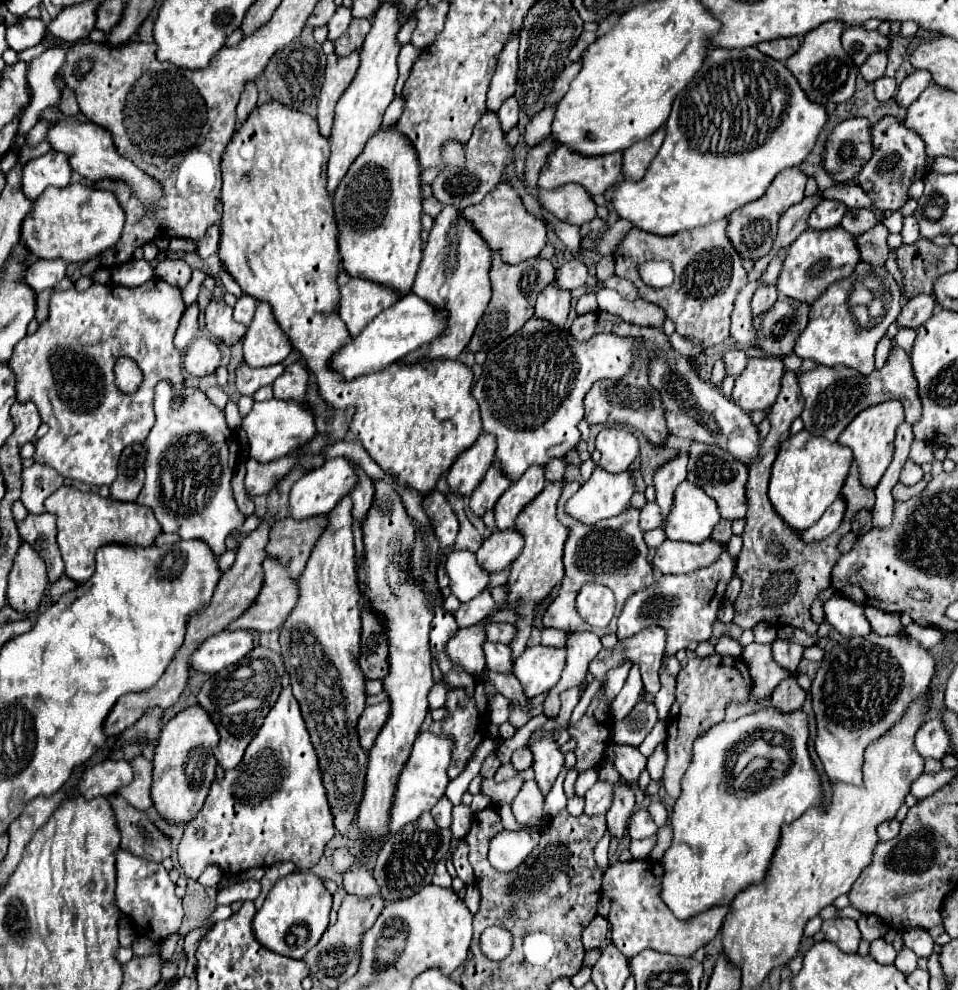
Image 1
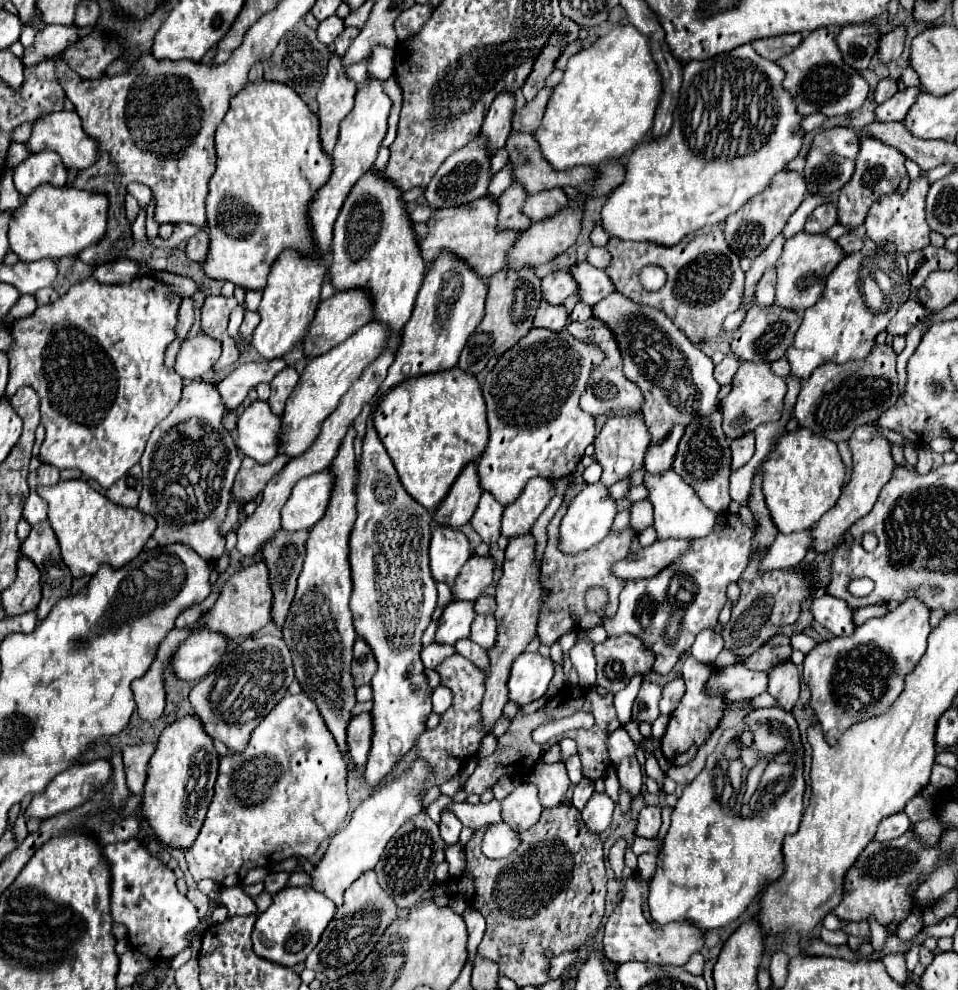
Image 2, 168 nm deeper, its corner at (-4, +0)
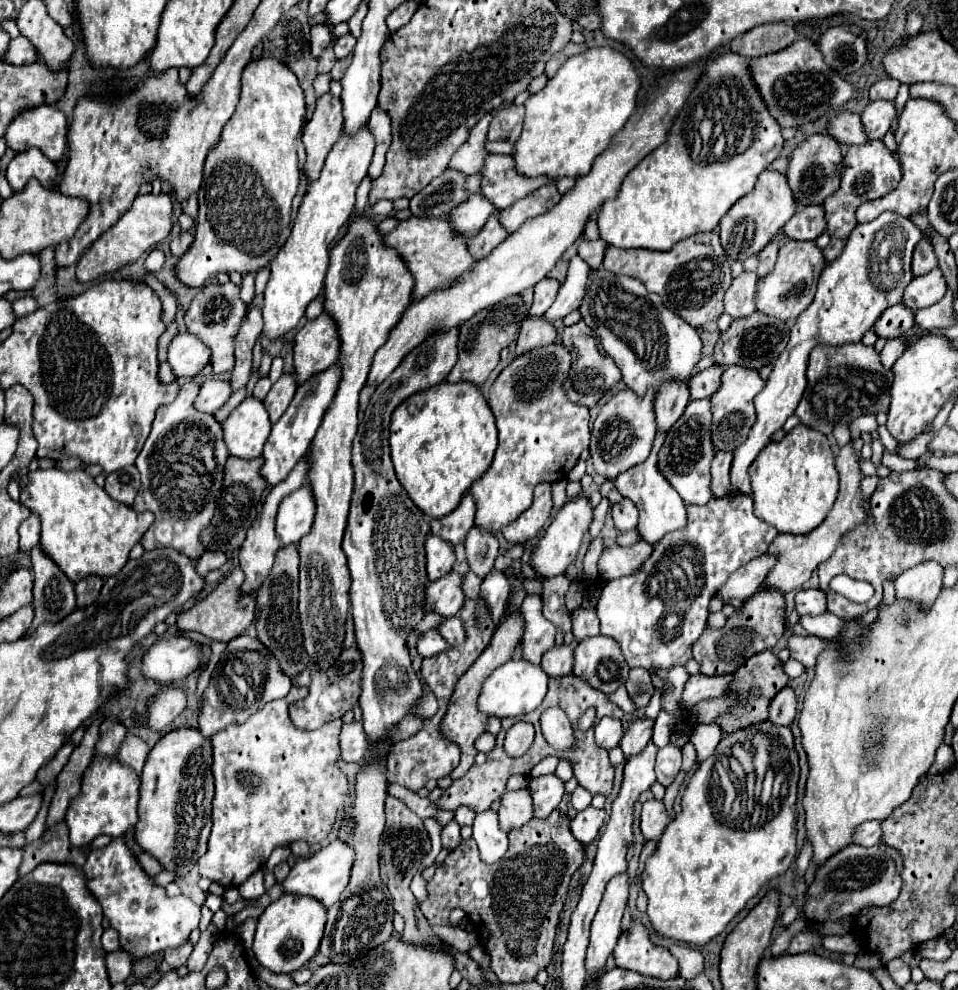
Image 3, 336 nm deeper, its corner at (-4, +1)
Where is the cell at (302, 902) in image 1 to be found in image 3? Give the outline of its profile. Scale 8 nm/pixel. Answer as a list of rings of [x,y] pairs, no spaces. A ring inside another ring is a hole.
[[[281,895],[277,901],[269,903],[259,917],[253,941],[255,959],[271,973],[291,973],[301,969],[319,951],[325,921],[327,909],[323,909],[319,901],[309,901],[309,897]]]

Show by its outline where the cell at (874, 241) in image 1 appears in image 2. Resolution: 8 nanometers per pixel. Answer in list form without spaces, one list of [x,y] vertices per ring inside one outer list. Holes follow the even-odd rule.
[[[849,232],[849,234],[841,236],[837,242],[841,244],[841,248],[843,248],[847,254],[851,254],[851,252],[859,252],[859,250],[863,248],[863,238],[861,238],[859,232],[855,232],[855,234]]]

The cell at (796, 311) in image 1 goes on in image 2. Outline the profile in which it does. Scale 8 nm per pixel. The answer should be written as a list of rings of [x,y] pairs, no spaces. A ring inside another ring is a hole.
[[[753,304],[751,310],[747,312],[743,324],[731,336],[733,354],[737,358],[749,360],[749,362],[775,362],[787,354],[787,348],[791,346],[799,326],[801,326],[801,316],[795,310],[785,310],[777,304],[771,308]]]

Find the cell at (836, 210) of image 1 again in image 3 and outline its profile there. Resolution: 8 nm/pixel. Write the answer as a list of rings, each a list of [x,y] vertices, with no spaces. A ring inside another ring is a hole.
[[[809,205],[797,209],[797,213],[785,223],[783,235],[787,239],[795,241],[815,241],[827,227],[827,221],[823,217],[821,205]]]

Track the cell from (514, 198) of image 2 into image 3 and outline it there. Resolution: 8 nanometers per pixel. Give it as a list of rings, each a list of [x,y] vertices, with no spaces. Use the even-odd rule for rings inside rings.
[[[497,211],[489,217],[489,221],[487,221],[487,225],[481,229],[481,233],[479,235],[475,235],[469,243],[467,243],[467,249],[469,249],[469,253],[473,255],[473,259],[475,261],[479,261],[479,259],[483,259],[483,257],[487,257],[501,241],[505,241],[507,239],[507,231],[499,225],[499,221],[497,221]]]

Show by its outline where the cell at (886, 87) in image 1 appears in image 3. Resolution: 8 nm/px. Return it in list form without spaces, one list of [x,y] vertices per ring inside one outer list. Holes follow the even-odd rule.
[[[881,79],[869,87],[869,101],[879,101],[879,99],[893,101],[897,97],[897,89],[899,83],[895,79]]]

